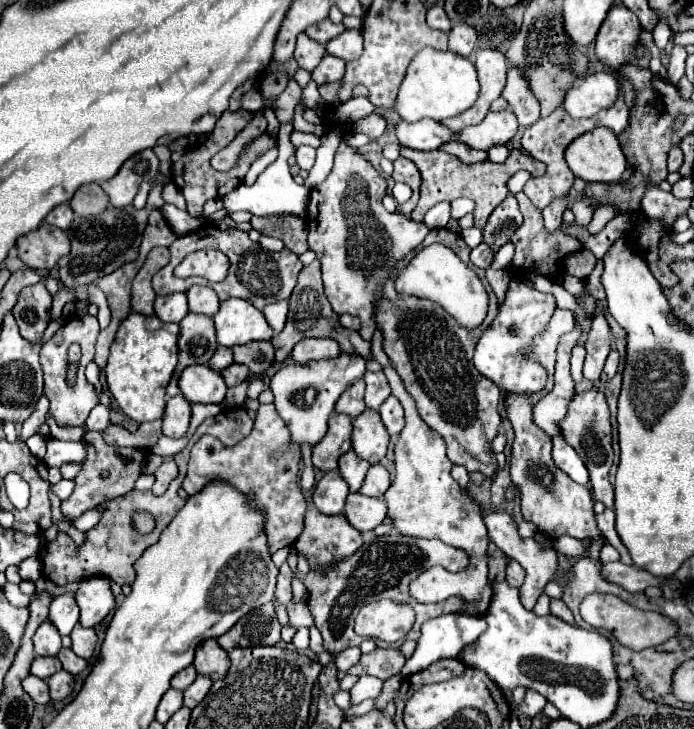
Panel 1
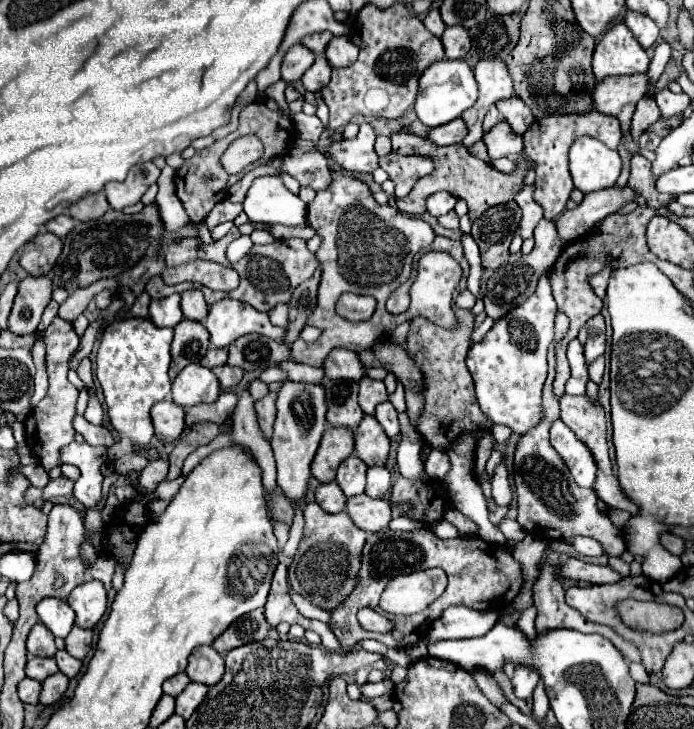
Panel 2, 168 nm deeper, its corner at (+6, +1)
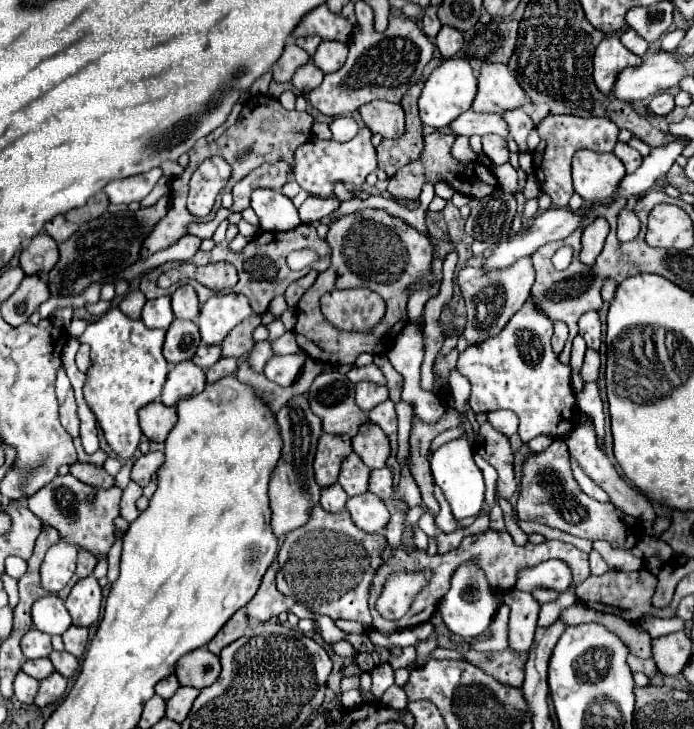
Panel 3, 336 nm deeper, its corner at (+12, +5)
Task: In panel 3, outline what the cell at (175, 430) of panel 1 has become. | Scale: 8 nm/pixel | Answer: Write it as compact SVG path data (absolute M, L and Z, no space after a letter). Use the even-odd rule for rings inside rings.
M160 401L148 403L138 411L140 417L140 427L142 433L148 437L152 443L164 443L172 427L176 425L176 409L168 407Z

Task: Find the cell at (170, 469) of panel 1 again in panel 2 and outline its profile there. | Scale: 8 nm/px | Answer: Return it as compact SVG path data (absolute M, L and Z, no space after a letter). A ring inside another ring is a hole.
M154 459L150 461L138 475L138 483L146 489L154 489L162 479L166 479L166 473L168 473L168 461L164 459Z

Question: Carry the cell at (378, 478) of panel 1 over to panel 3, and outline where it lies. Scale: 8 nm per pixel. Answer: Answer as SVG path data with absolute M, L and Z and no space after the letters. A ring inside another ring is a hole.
M388 467L382 469L374 469L370 473L370 485L368 491L374 493L376 497L380 497L382 501L388 501L392 495L392 473Z

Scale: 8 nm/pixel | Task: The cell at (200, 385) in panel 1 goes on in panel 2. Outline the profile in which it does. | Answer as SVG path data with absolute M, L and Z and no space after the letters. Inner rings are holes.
M188 365L172 383L172 399L180 407L210 403L220 395L220 385L214 373L202 365Z

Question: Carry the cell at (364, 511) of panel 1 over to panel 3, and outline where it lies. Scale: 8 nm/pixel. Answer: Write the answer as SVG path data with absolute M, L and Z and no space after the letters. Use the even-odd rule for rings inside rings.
M372 493L350 497L346 501L346 511L350 513L352 521L366 533L380 533L390 521L390 513L384 501L376 499Z

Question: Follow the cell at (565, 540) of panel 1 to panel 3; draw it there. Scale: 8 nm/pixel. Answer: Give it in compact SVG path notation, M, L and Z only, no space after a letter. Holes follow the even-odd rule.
M596 541L594 551L602 555L602 559L610 565L610 569L620 569L620 571L638 571L644 567L644 561L634 557L628 549L618 549L612 547L608 541Z

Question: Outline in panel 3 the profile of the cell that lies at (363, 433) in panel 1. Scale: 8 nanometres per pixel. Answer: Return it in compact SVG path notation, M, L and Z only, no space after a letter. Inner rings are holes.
M372 421L360 427L360 433L352 439L352 449L370 469L382 469L390 455L388 437L380 433L380 427L372 425Z

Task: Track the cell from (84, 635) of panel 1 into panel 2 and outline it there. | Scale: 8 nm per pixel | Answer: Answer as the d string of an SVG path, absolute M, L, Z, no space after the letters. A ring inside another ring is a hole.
M74 627L70 631L70 635L66 637L66 651L76 657L76 659L84 659L90 651L90 645L92 645L92 629L80 629L80 627Z

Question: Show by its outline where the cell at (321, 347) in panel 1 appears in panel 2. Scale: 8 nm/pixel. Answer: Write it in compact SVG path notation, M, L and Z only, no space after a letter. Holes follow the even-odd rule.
M334 349L334 353L330 353L330 357L326 359L324 371L328 379L360 381L362 377L366 377L366 367L362 365L358 353L348 349Z

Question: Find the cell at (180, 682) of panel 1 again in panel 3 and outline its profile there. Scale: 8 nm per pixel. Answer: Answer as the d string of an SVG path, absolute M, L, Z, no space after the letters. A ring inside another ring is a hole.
M168 675L164 681L160 681L156 685L156 695L160 695L162 699L170 699L178 687L180 687L180 683L178 683L176 675Z

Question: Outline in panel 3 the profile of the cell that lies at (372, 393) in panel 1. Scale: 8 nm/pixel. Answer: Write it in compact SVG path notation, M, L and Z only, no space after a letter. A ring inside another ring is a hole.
M360 381L356 383L356 405L362 411L370 411L372 407L376 407L378 403L388 399L388 387L380 387L376 383L368 383L368 381Z

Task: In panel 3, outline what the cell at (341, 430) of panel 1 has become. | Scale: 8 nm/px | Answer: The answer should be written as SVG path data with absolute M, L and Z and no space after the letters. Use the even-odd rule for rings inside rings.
M322 433L314 457L314 477L320 487L328 487L336 483L340 473L340 463L344 457L352 453L350 437L344 435L328 435Z

